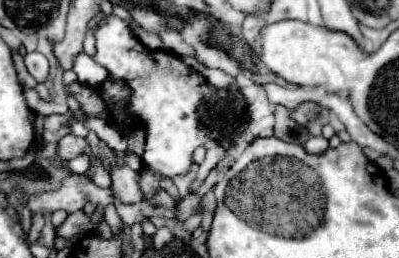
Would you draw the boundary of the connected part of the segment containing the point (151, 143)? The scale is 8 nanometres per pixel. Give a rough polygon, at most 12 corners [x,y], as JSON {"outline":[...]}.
{"outline":[[118,16],[94,32],[94,60],[126,80],[146,126],[144,196],[184,174],[210,138],[198,104],[216,90]]}

